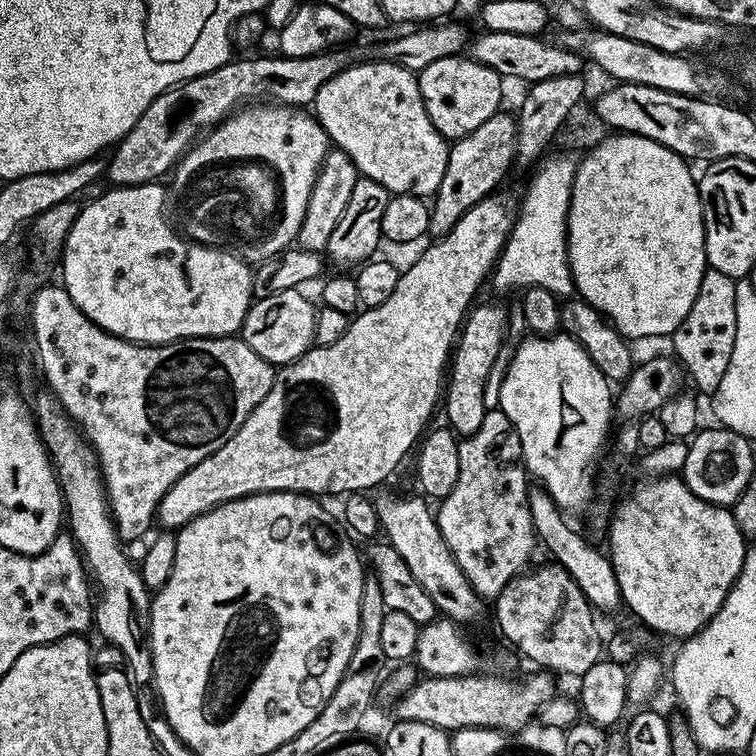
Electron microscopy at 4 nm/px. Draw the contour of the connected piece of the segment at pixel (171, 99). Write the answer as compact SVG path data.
M342 46L310 58L290 58L279 54L256 56L253 60L232 58L218 66L218 70L174 85L146 106L142 118L138 118L136 125L115 145L116 157L106 164L107 183L125 188L167 177L201 136L211 132L233 112L253 102L288 104L292 108L315 105L318 90L322 90L334 74L342 74L342 70L354 64L365 63L363 50L351 48Z

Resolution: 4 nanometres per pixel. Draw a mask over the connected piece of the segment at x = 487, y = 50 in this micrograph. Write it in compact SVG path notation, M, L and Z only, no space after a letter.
M505 32L479 33L480 37L473 39L470 44L471 59L479 64L490 66L501 78L508 76L512 80L528 80L534 85L539 80L558 78L559 76L574 76L581 71L581 53L561 46L559 43L547 44L540 36L527 36L526 34L506 34Z

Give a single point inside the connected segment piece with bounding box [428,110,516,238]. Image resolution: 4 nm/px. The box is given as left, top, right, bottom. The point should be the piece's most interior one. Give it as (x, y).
(477, 163)

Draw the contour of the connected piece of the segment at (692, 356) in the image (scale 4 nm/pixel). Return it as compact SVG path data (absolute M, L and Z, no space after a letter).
M705 269L702 285L690 314L676 327L670 337L673 353L681 363L690 384L697 388L697 393L711 394L718 390L718 382L722 382L726 374L726 366L730 366L731 351L735 341L735 295L736 280L721 271Z

